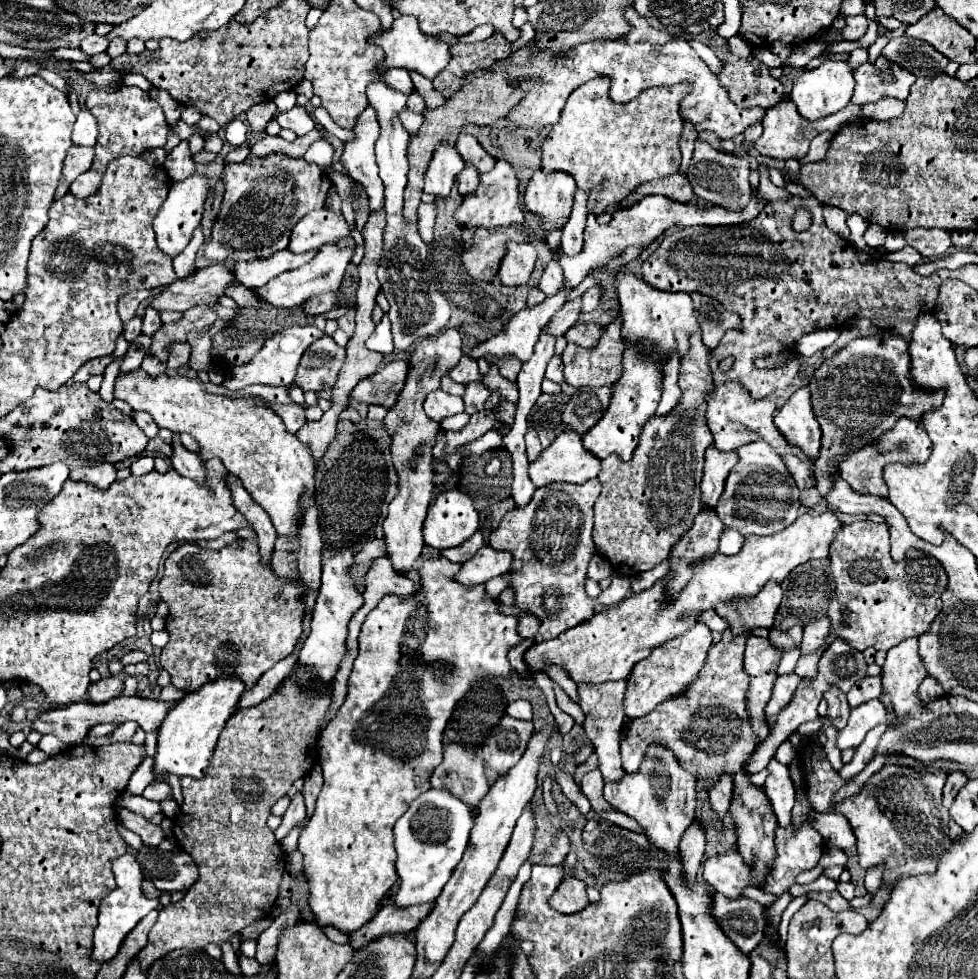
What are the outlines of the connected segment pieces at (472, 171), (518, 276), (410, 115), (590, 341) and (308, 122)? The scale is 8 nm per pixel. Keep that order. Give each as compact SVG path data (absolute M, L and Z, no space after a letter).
M464 164L464 170L458 174L460 196L466 196L466 194L470 194L470 192L476 190L478 176L480 176L480 172L476 168L472 168L472 164Z
M508 244L506 256L500 262L498 278L504 286L522 286L528 282L536 262L536 248L534 244Z
M402 110L402 112L400 112L400 122L402 122L402 126L404 126L410 134L416 134L418 128L422 126L422 114L414 114L412 110Z
M594 320L594 322L588 322L588 324L578 324L578 326L572 326L568 332L566 332L566 338L568 342L574 342L574 344L580 344L584 348L592 348L596 342L598 342L598 336L602 334L602 326Z
M294 106L292 110L288 110L288 112L280 112L278 116L276 116L276 120L278 120L278 124L282 126L282 128L288 128L288 130L292 130L294 134L298 134L298 136L304 136L304 134L308 134L310 130L314 130L314 120L308 116L308 112L304 110L304 108L300 108L300 106Z

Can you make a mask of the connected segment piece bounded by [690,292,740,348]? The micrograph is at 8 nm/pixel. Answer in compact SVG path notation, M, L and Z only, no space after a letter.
M692 292L694 302L694 314L698 316L700 328L702 328L702 342L708 348L716 348L730 328L740 326L740 316L734 312L728 312L718 300L710 296L702 296L698 292Z

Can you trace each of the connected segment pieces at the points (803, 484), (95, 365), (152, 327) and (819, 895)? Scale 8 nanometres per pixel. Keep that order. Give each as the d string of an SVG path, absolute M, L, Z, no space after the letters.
M782 456L782 460L786 460L786 468L788 468L790 476L794 476L796 486L800 490L814 486L814 482L810 480L810 470L808 470L808 464L806 462L798 460L796 456Z
M112 354L110 356L102 356L98 360L90 360L86 364L82 364L82 368L74 374L74 380L76 382L86 382L90 376L96 376L96 374L104 374L104 368L112 362Z
M146 308L144 324L142 324L142 334L146 334L146 336L154 336L154 332L156 332L158 328L162 328L160 312L156 312L154 308Z
M808 892L808 898L814 898L814 900L820 900L822 904L826 904L828 908L840 912L840 910L848 910L850 908L850 902L846 898L840 896L840 892Z

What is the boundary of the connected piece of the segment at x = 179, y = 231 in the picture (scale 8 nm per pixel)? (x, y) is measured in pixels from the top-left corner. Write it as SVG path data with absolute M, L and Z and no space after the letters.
M192 174L190 178L182 180L182 182L174 182L168 198L164 200L164 204L160 206L160 212L154 220L154 232L156 232L156 242L158 248L162 252L166 252L168 256L178 256L190 242L194 230L200 226L202 216L206 212L206 202L208 202L208 192L210 192L210 184L208 184L208 176L206 174Z

